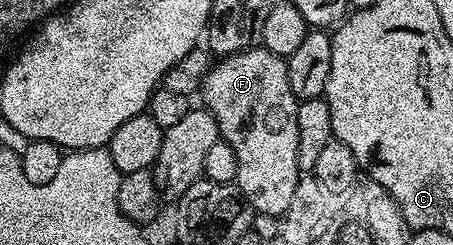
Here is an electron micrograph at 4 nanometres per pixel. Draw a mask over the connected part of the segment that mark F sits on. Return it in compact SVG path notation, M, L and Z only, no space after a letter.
M252 47L234 53L232 57L216 60L210 66L201 88L202 104L217 119L219 136L237 151L237 175L234 184L256 214L282 218L293 203L293 191L301 179L297 163L297 107L300 100L289 87L289 71L284 58L273 55L262 47Z

